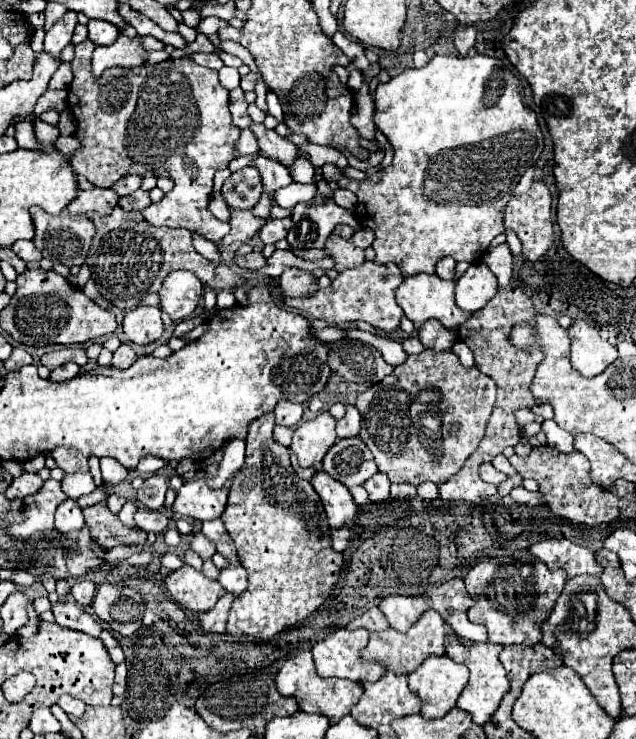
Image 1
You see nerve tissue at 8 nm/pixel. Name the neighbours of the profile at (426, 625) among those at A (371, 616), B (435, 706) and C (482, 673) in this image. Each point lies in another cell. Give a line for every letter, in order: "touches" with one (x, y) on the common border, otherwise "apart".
A: touches (379, 631)
B: touches (424, 660)
C: touches (444, 641)

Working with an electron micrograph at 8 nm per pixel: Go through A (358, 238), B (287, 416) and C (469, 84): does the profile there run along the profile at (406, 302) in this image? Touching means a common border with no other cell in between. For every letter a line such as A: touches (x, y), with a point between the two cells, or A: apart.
A: apart
B: apart
C: touches (419, 273)

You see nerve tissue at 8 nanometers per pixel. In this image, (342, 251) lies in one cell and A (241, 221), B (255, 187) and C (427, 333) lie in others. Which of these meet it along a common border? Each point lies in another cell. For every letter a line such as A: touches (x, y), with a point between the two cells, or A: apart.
A: apart
B: apart
C: apart

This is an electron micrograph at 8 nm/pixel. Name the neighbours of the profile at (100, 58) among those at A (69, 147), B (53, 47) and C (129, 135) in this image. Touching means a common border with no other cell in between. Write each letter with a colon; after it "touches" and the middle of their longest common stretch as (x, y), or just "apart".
A: apart
B: apart
C: touches (109, 67)

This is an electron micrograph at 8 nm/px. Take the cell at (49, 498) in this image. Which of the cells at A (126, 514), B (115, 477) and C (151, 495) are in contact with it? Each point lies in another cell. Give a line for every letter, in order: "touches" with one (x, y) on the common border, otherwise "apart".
A: apart
B: apart
C: apart

